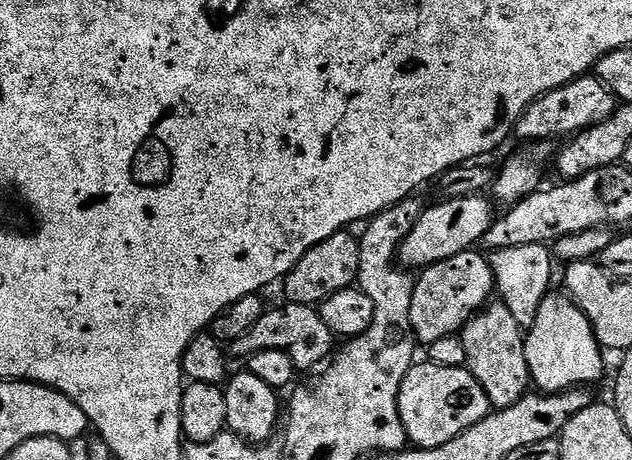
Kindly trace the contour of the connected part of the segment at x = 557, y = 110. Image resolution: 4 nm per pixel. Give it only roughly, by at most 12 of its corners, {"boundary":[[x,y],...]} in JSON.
{"boundary":[[588,73],[535,99],[519,141],[562,140],[605,121],[615,94]]}

